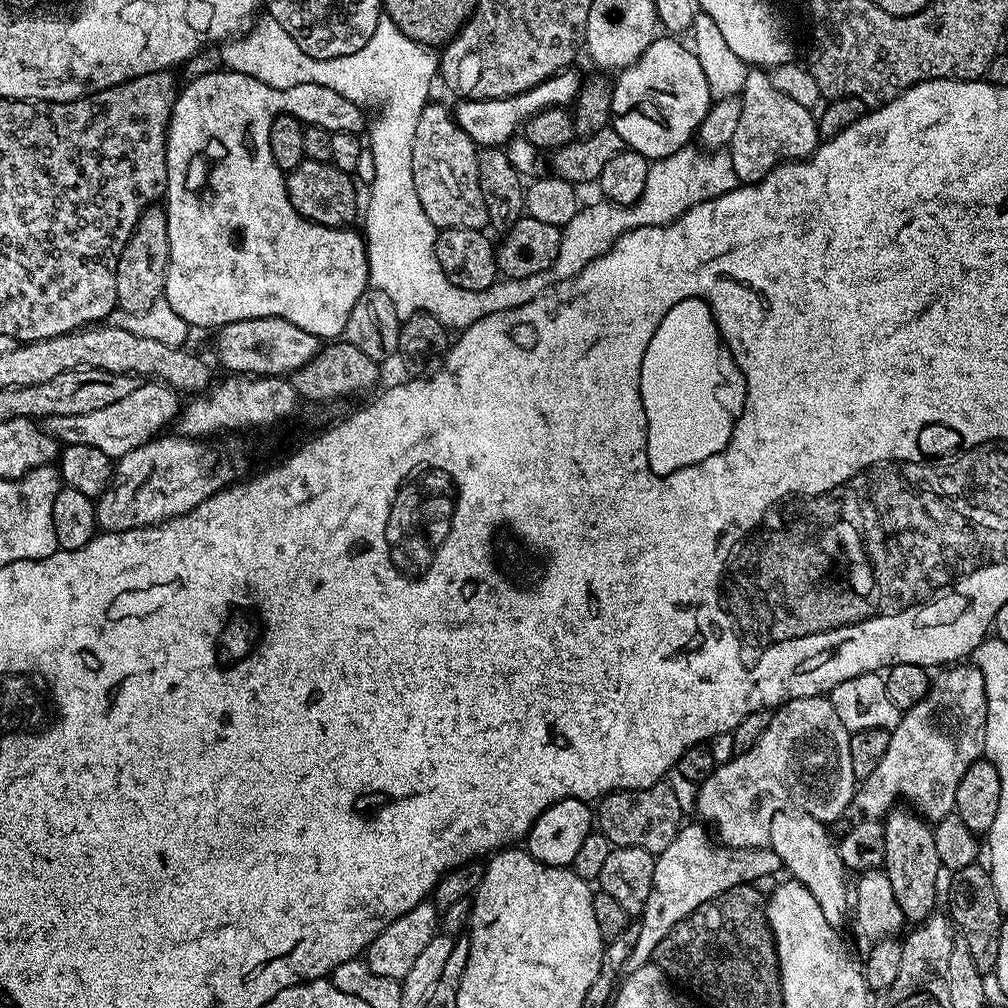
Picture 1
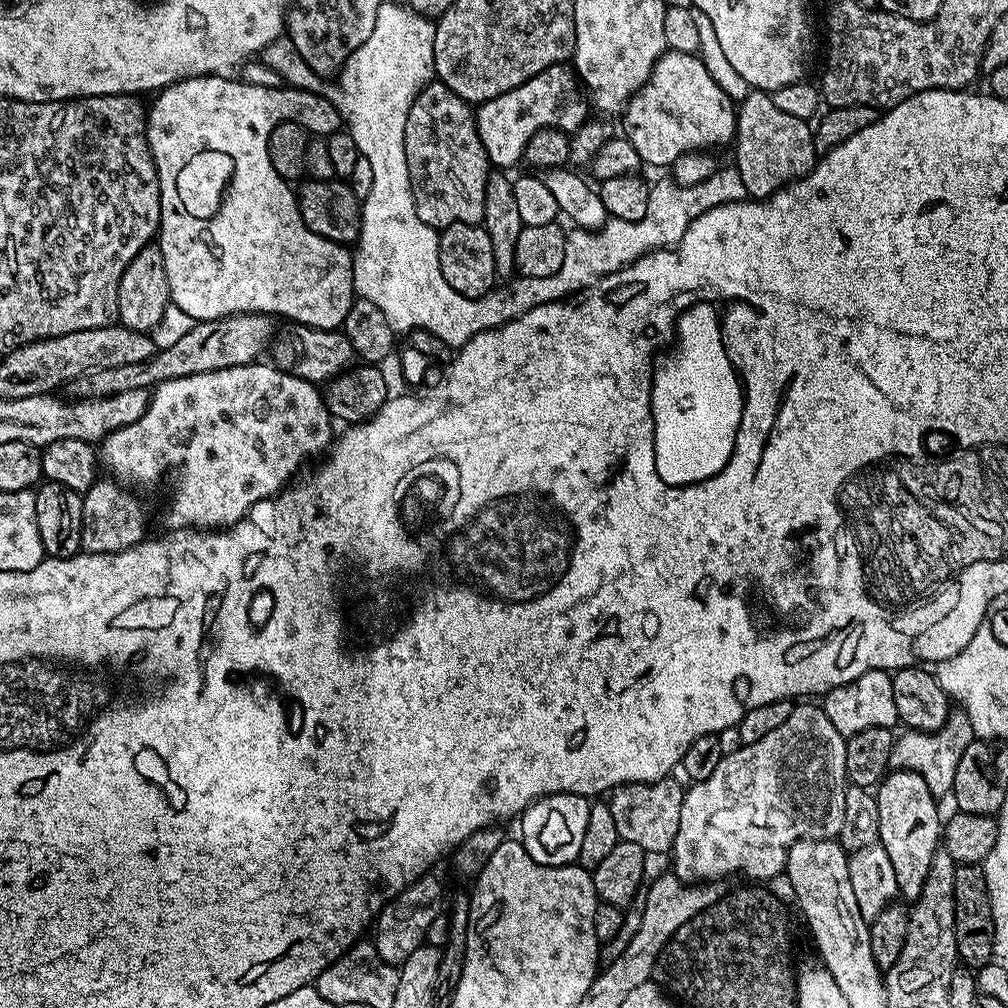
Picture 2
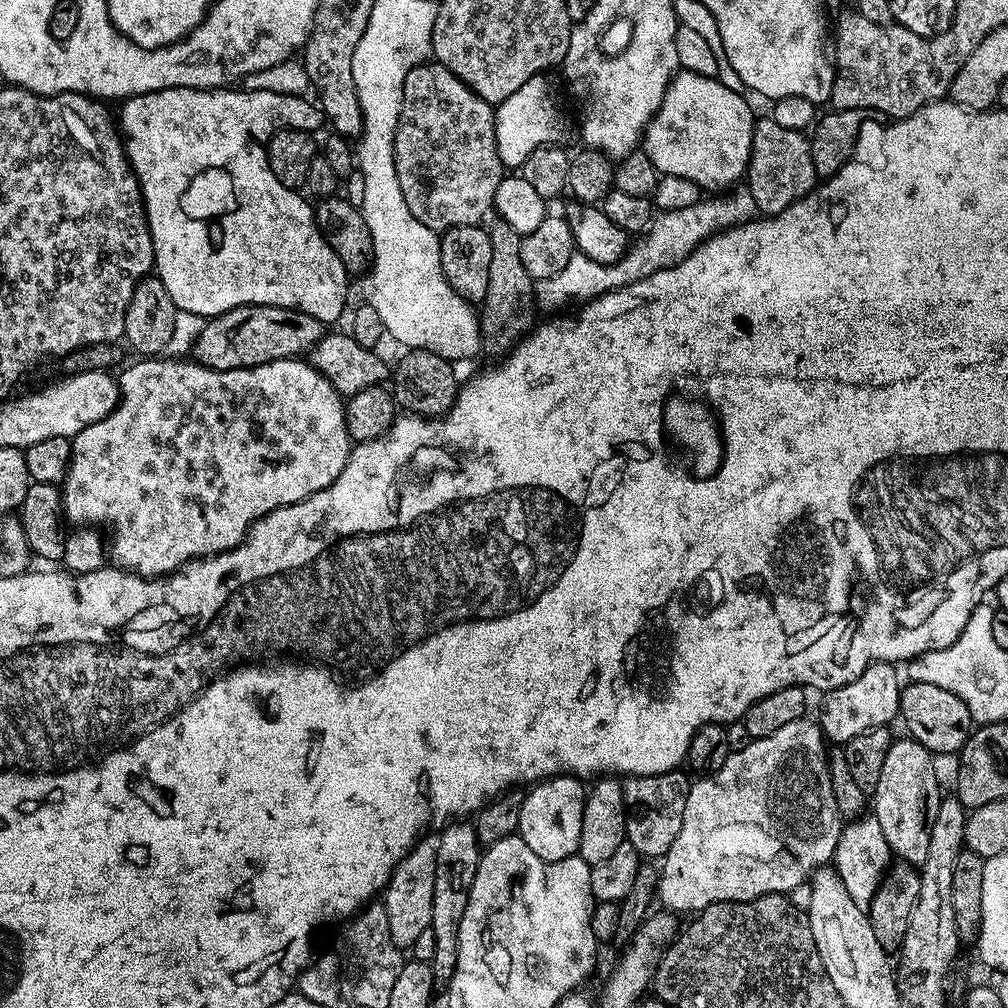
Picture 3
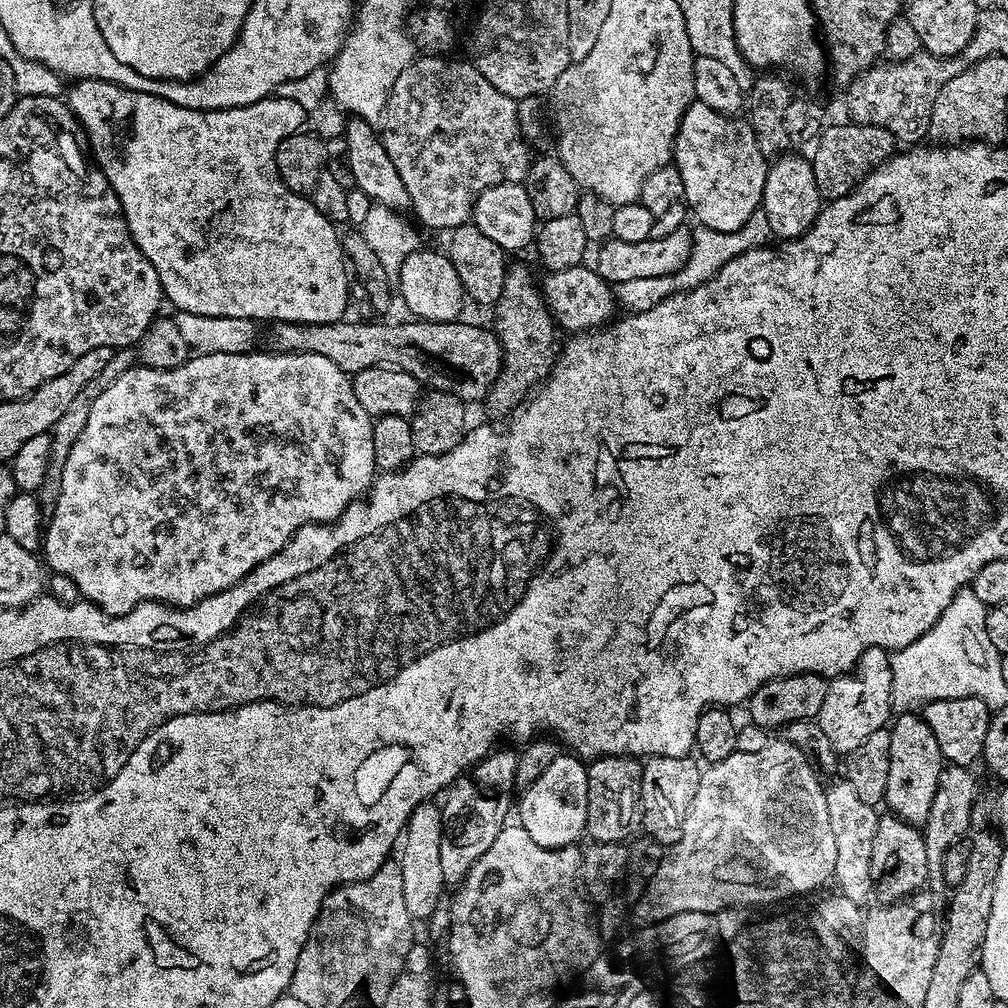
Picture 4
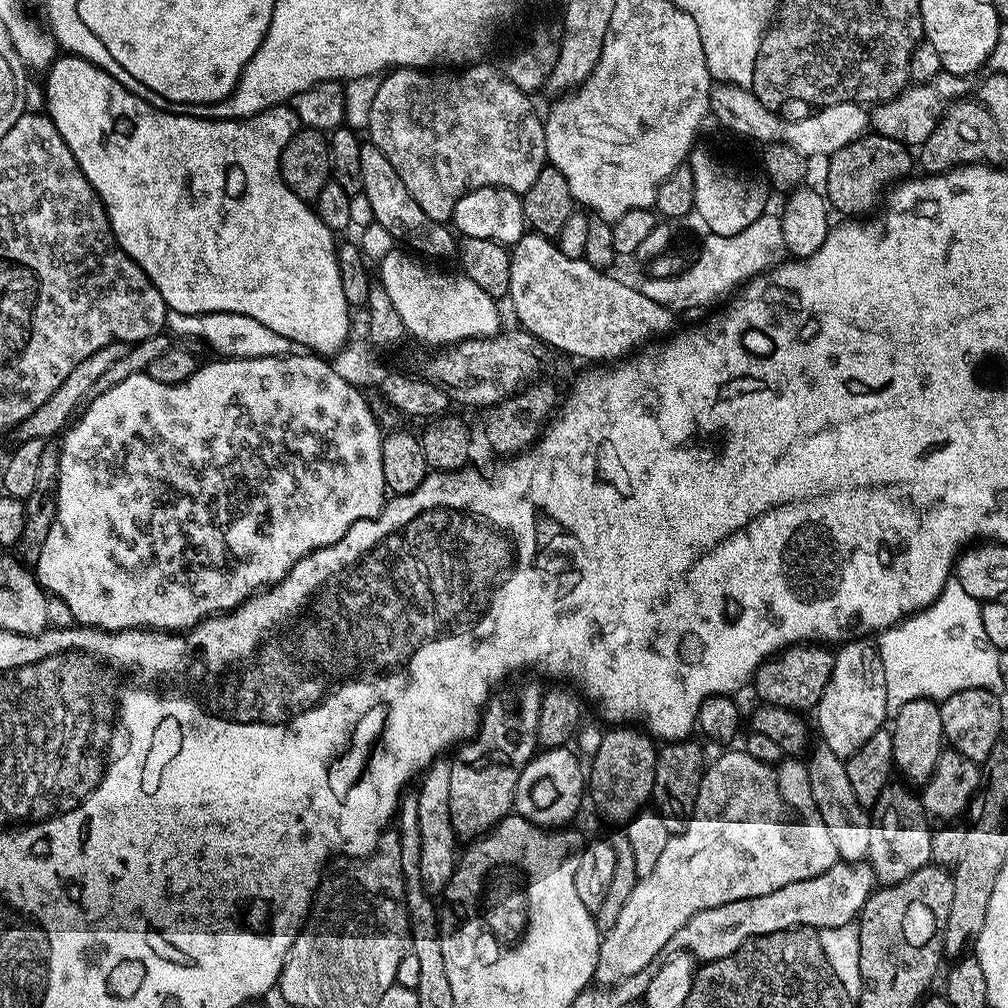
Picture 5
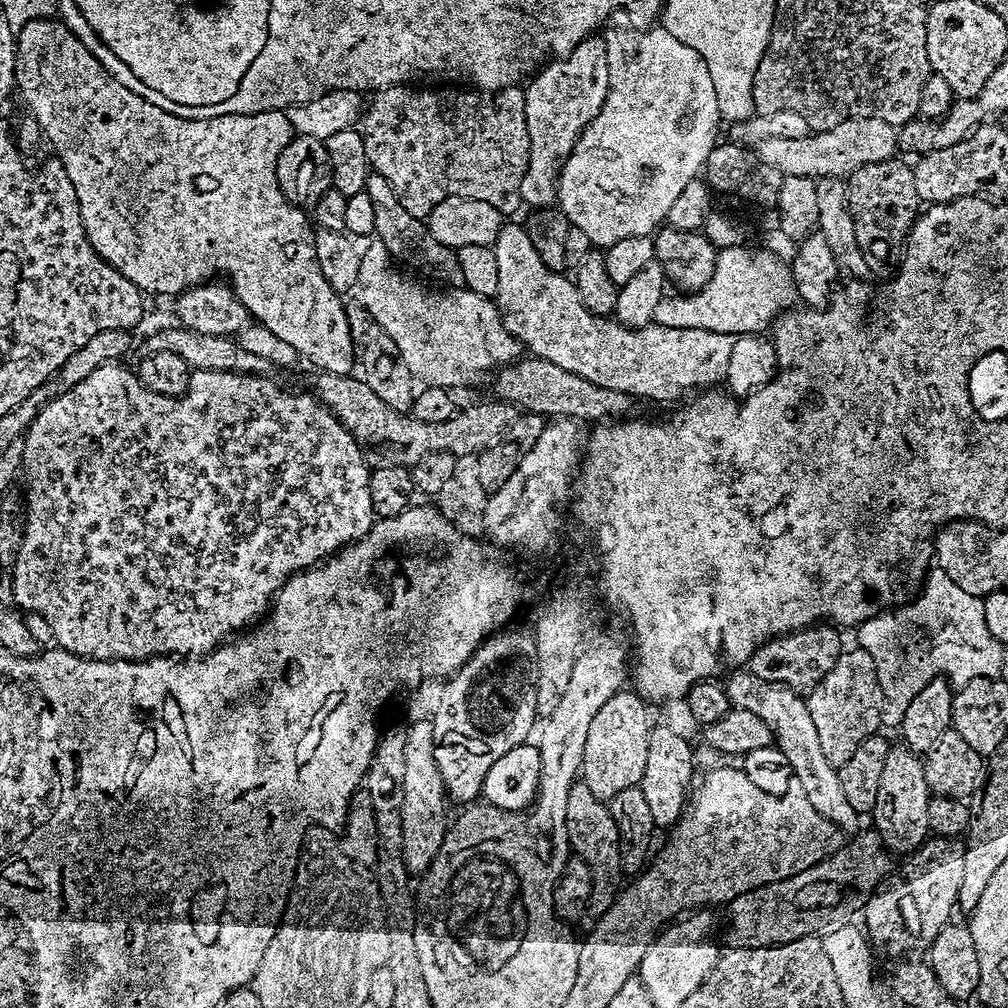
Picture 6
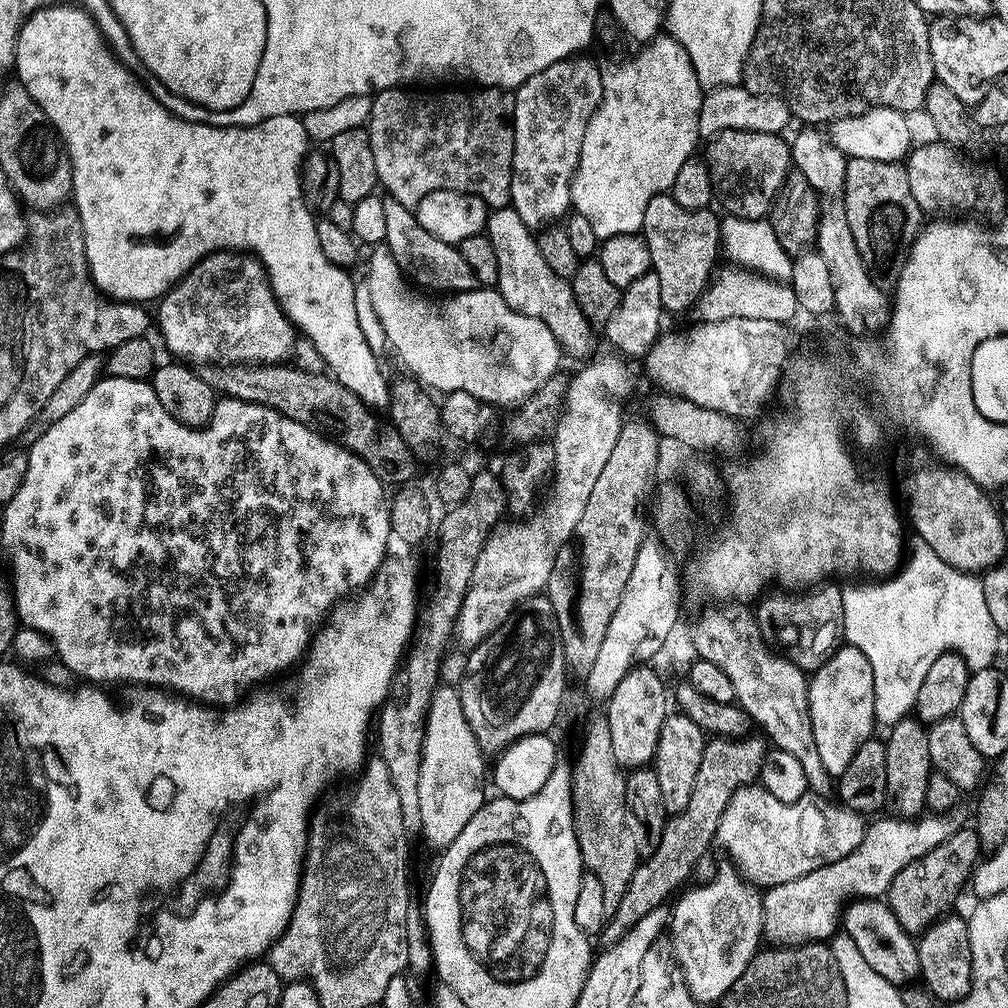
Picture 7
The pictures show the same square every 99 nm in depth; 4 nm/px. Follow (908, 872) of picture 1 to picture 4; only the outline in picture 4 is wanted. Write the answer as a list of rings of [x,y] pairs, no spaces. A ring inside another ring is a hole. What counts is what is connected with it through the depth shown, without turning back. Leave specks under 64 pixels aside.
[[[900,714],[895,717],[890,731],[890,774],[886,778],[884,804],[887,811],[907,824],[923,826],[934,803],[938,774],[944,769],[945,758],[938,746],[938,738],[920,714]]]

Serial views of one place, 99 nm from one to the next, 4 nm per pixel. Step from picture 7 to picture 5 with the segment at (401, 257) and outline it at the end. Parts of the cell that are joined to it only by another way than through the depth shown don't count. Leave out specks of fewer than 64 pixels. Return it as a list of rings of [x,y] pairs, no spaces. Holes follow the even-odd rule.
[[[364,142],[360,145],[360,157],[362,158],[362,182],[364,183],[362,195],[370,198],[373,221],[381,224],[390,233],[393,241],[400,243],[401,240],[402,243],[409,244],[409,246],[404,245],[409,249],[417,248],[417,250],[412,249],[417,253],[425,252],[428,256],[448,256],[452,252],[453,255],[458,248],[458,240],[453,229],[447,223],[427,216],[422,206],[414,202],[410,190],[402,186],[402,178],[398,178],[394,166],[386,162],[386,154],[382,154],[382,150],[375,148],[371,142]]]

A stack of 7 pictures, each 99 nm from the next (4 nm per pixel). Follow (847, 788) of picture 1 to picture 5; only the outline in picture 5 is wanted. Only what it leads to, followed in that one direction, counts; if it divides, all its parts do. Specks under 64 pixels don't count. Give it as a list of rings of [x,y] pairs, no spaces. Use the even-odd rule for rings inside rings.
[[[745,750],[738,752],[728,752],[725,756],[720,756],[716,761],[707,765],[704,779],[700,781],[700,793],[696,799],[696,806],[690,813],[688,825],[684,828],[681,836],[672,834],[669,842],[666,844],[666,850],[658,857],[658,862],[654,868],[641,875],[636,881],[634,890],[631,891],[630,897],[622,906],[622,912],[619,914],[614,926],[610,926],[606,933],[601,935],[599,946],[599,964],[596,967],[595,981],[602,986],[616,985],[622,979],[631,977],[634,973],[643,972],[649,966],[648,963],[652,959],[661,955],[660,950],[668,948],[668,940],[682,926],[686,926],[686,922],[694,914],[698,914],[707,908],[714,906],[722,906],[726,902],[738,902],[742,898],[758,898],[762,894],[774,894],[774,890],[782,890],[782,886],[790,886],[790,882],[802,882],[806,878],[814,878],[818,874],[822,874],[826,870],[830,870],[830,866],[838,863],[836,855],[836,847],[830,838],[830,830],[826,830],[826,822],[822,822],[822,814],[818,810],[818,806],[814,802],[814,798],[810,794],[810,782],[808,781],[808,769],[799,759],[788,758],[783,762],[777,763],[775,766],[769,766],[767,763],[759,761],[758,758],[751,757]]]

